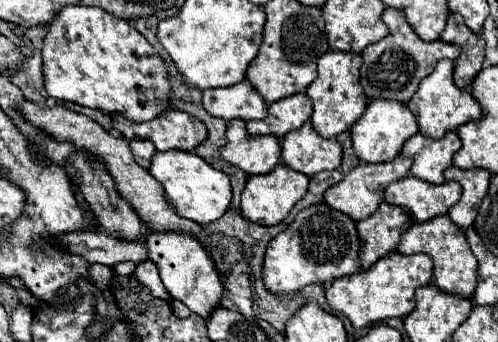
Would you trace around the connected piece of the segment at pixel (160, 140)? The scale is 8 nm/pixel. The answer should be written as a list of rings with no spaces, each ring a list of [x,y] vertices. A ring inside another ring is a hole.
[[[167,109],[161,119],[153,119],[149,123],[125,123],[125,119],[113,117],[113,127],[125,139],[149,139],[155,143],[157,151],[193,151],[203,139],[207,139],[207,127],[193,119],[189,113],[181,113],[175,109]]]

